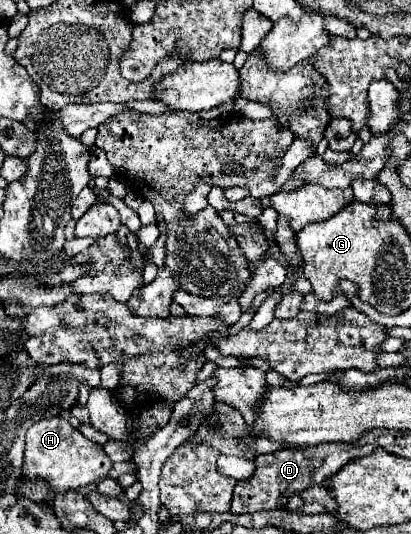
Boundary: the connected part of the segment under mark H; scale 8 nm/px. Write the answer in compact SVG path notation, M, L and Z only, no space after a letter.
M61 416L41 418L27 430L23 474L27 478L43 478L57 492L67 492L69 488L81 488L85 484L97 482L109 476L111 468L113 468L113 462L105 454L103 446L85 438L77 428L73 428Z

